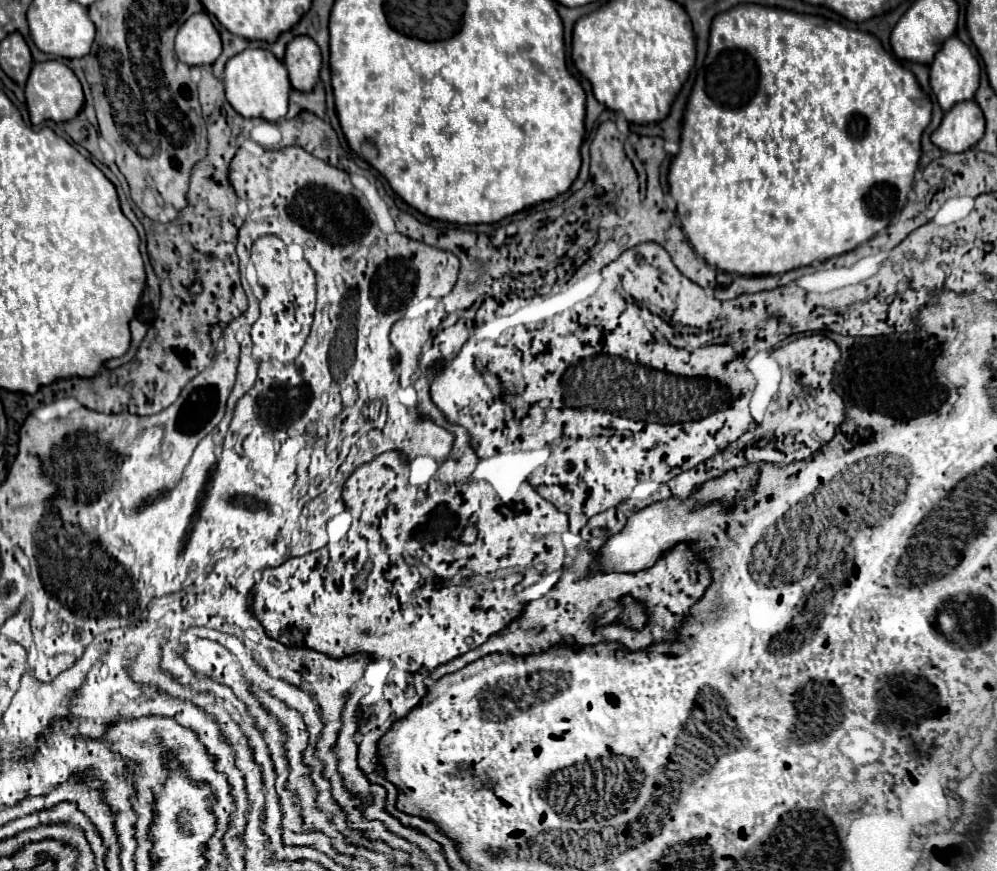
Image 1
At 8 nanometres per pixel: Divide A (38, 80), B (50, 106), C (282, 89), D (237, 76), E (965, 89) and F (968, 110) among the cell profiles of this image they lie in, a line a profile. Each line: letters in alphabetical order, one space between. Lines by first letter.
A B
C D
E
F

